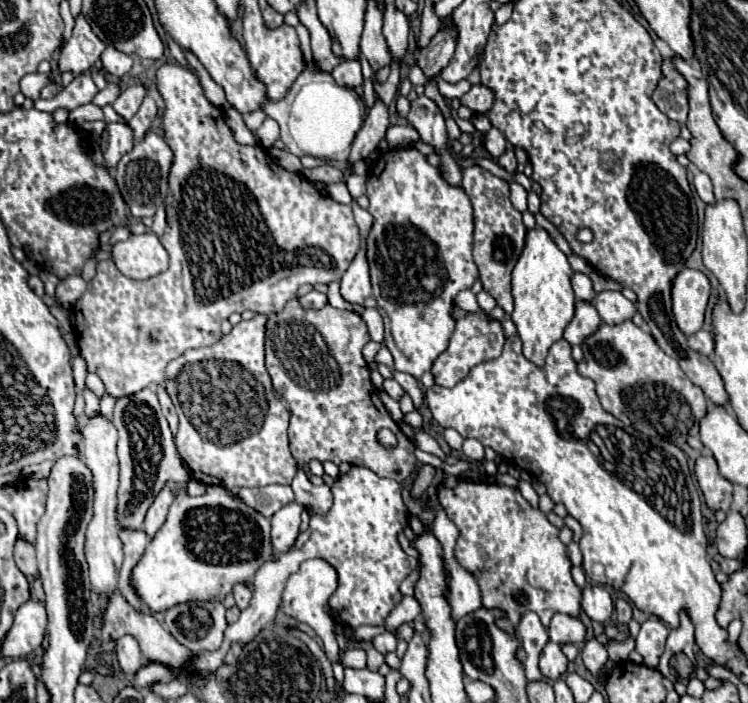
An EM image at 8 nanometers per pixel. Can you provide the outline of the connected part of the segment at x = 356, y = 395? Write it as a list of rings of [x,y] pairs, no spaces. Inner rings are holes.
[[[290,299],[280,313],[268,317],[266,369],[272,377],[274,389],[286,399],[288,409],[292,413],[288,437],[290,437],[290,451],[296,461],[308,463],[312,459],[318,459],[320,463],[332,461],[336,465],[340,463],[362,465],[372,469],[380,477],[388,477],[402,483],[416,469],[414,443],[392,421],[390,413],[386,411],[384,403],[378,397],[378,391],[370,381],[370,369],[362,357],[362,349],[368,341],[370,341],[368,329],[360,315],[334,309],[330,305],[324,305],[322,309],[304,309],[298,303],[298,299]],[[384,427],[396,435],[398,443],[394,447],[384,447],[378,441],[378,431]]]

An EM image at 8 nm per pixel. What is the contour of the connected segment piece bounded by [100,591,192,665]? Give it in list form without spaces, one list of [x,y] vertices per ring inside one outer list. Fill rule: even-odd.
[[[114,591],[110,593],[108,597],[108,603],[102,611],[102,623],[100,623],[100,635],[102,635],[102,641],[116,641],[118,637],[122,635],[134,635],[140,643],[140,649],[142,649],[142,655],[148,659],[148,661],[164,661],[166,665],[184,665],[184,661],[188,661],[188,651],[184,645],[180,645],[154,617],[150,615],[142,615],[140,611],[136,611],[124,597],[120,591]]]

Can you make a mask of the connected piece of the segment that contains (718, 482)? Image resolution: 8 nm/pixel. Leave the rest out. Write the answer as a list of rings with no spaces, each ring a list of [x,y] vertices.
[[[702,455],[696,459],[694,465],[696,479],[700,483],[700,489],[704,493],[706,505],[712,511],[730,511],[732,505],[732,483],[720,475],[716,459],[712,455]]]

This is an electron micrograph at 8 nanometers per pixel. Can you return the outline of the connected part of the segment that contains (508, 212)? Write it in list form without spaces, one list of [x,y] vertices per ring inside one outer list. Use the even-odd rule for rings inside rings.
[[[480,165],[466,167],[462,171],[462,187],[468,193],[474,207],[474,263],[478,265],[482,285],[496,299],[498,305],[508,305],[510,299],[510,275],[526,243],[526,227],[522,213],[512,207],[508,199],[508,183]]]

